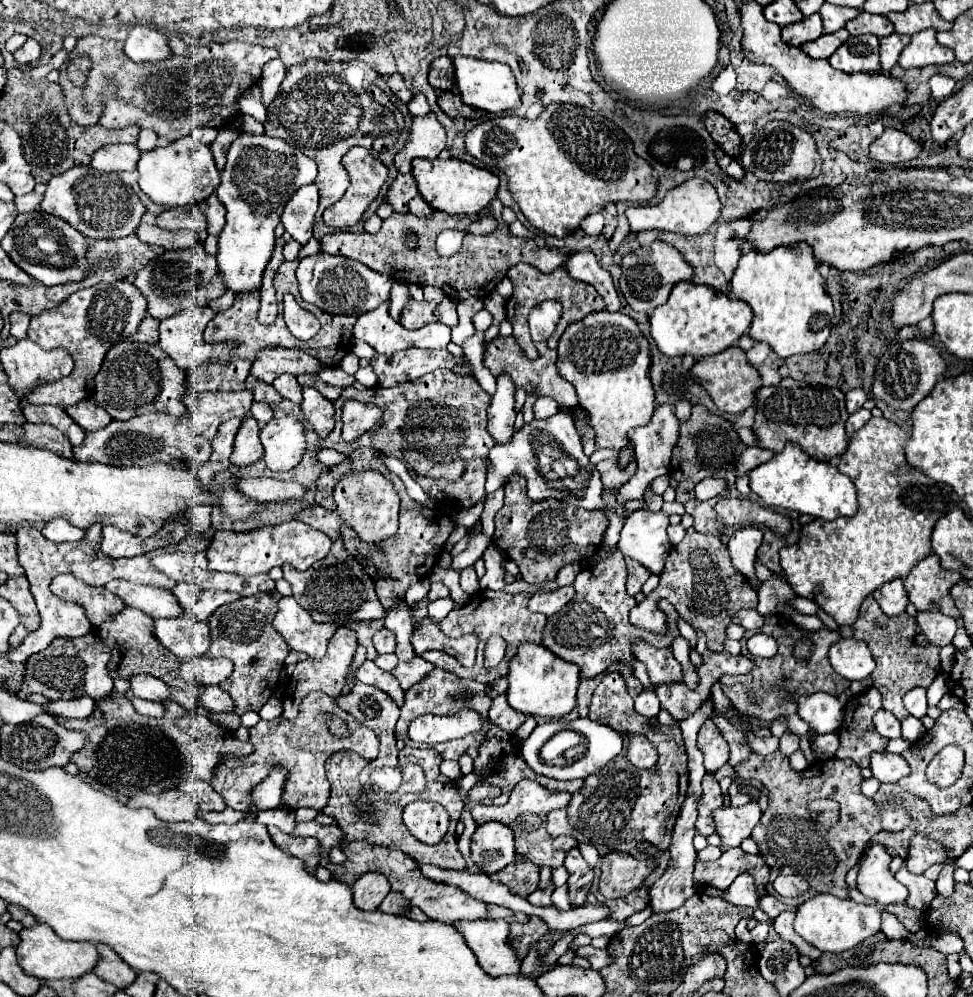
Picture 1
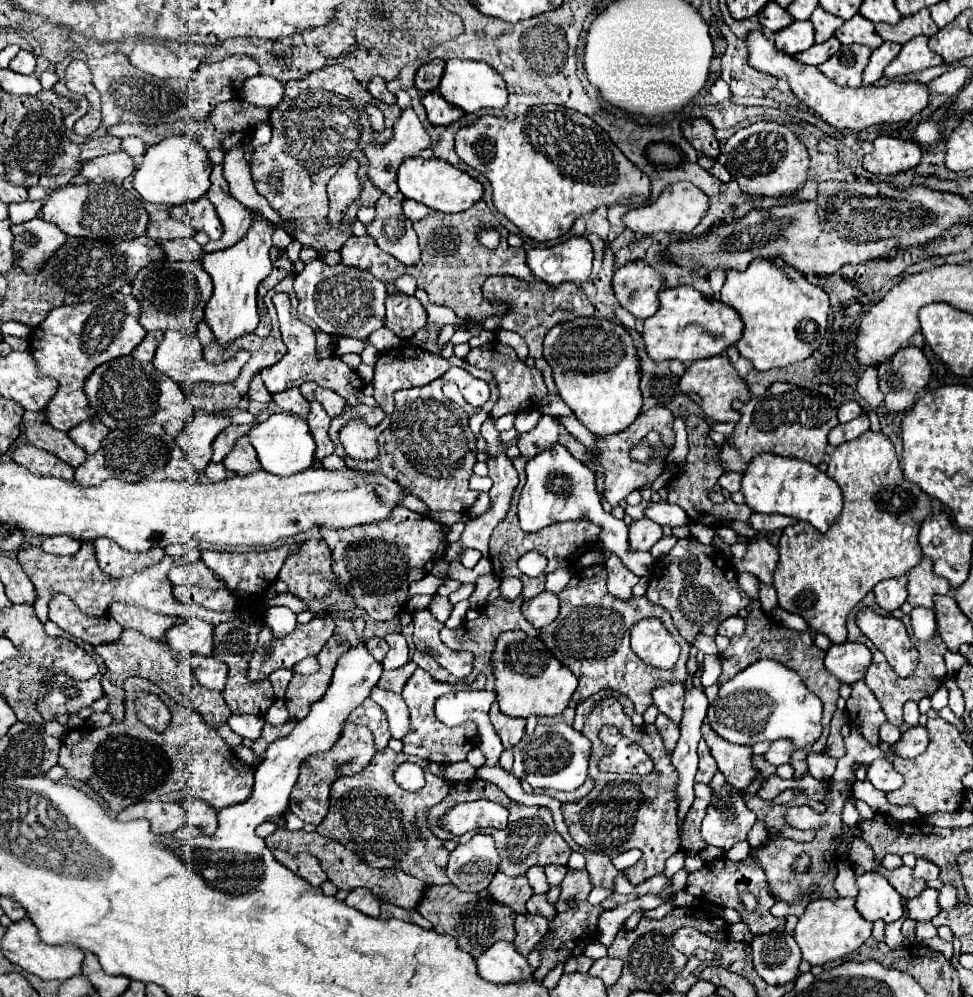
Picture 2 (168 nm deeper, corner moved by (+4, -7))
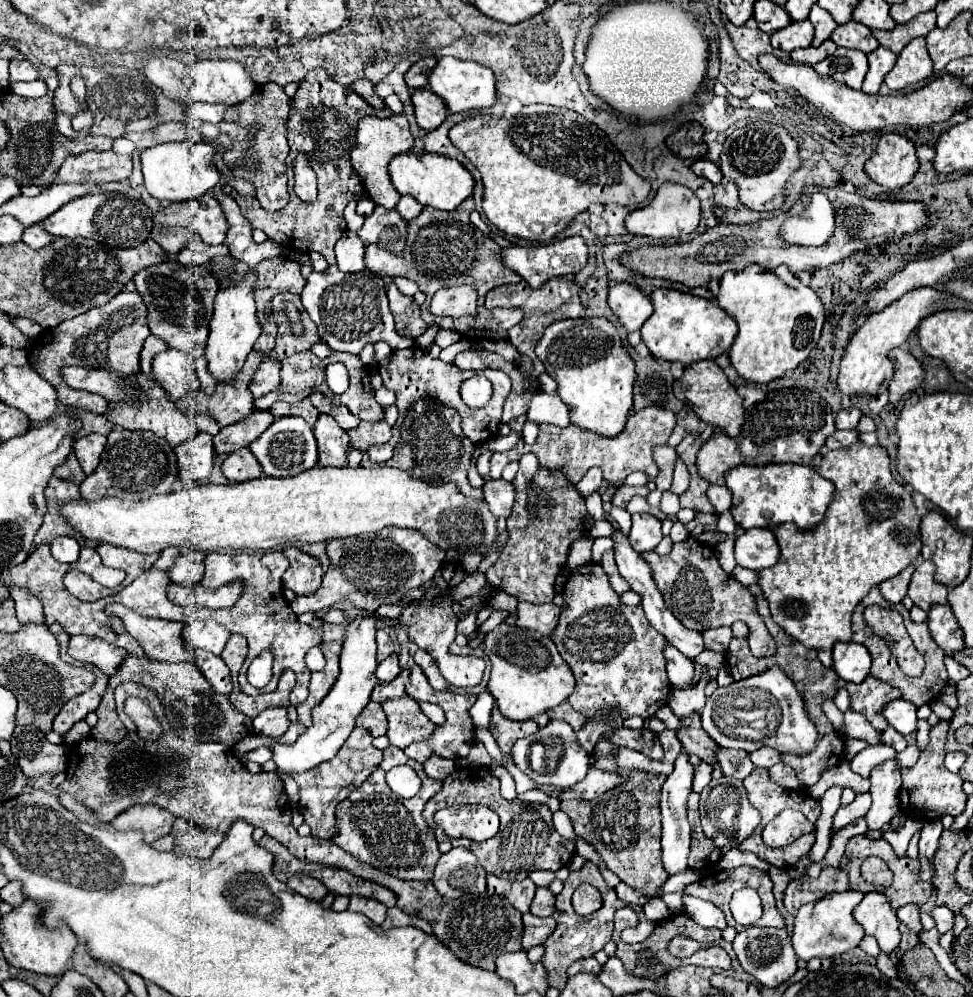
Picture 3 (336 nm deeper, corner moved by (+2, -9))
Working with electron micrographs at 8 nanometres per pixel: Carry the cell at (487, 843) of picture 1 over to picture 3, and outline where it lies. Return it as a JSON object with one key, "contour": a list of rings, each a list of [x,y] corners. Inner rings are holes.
{"contour":[[[452,847],[450,853],[444,853],[436,865],[434,871],[434,887],[440,891],[440,895],[444,897],[462,897],[468,893],[484,893],[486,891],[486,871],[480,865],[478,857],[466,849],[466,847]]]}

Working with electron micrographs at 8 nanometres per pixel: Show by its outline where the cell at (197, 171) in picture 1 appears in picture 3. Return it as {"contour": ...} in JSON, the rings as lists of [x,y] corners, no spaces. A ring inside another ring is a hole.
{"contour":[[[192,141],[162,143],[142,151],[144,185],[148,193],[162,203],[202,197],[220,181],[220,173],[214,165],[214,151],[216,147],[212,143],[192,143]]]}

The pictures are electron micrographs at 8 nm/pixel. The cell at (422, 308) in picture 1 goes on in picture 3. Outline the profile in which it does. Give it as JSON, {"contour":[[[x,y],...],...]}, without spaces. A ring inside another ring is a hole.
{"contour":[[[394,283],[388,287],[388,299],[390,299],[390,311],[396,321],[396,333],[400,333],[402,337],[416,339],[428,329],[429,325],[424,323],[416,301],[412,297],[402,295]]]}

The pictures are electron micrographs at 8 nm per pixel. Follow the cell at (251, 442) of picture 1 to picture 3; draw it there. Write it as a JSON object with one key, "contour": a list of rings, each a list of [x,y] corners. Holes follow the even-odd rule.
{"contour":[[[248,447],[230,453],[222,461],[222,473],[226,475],[230,483],[240,483],[240,481],[248,481],[248,479],[256,479],[264,475],[260,463],[256,461],[254,453]]]}

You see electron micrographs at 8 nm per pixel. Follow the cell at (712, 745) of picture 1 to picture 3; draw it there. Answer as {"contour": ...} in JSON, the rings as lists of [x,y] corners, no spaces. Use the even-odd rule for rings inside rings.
{"contour":[[[690,755],[690,761],[694,763],[694,785],[692,785],[692,789],[696,793],[700,793],[712,779],[712,767],[696,755]]]}

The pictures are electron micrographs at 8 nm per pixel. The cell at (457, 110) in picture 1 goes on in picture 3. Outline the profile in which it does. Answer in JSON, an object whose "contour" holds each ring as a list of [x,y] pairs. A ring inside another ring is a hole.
{"contour":[[[418,89],[412,93],[410,99],[414,105],[416,121],[426,131],[438,129],[444,123],[444,119],[448,117],[448,109],[446,109],[444,101],[440,101],[440,97],[436,97],[430,89]]]}

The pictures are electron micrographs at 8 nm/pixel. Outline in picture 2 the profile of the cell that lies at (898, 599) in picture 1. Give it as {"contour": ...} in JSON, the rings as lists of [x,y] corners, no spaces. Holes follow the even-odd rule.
{"contour":[[[906,575],[896,577],[896,579],[880,581],[880,583],[874,587],[874,593],[876,593],[876,601],[878,601],[878,605],[884,607],[886,611],[900,609],[902,603],[906,601],[906,597],[908,597],[906,583],[908,583]]]}

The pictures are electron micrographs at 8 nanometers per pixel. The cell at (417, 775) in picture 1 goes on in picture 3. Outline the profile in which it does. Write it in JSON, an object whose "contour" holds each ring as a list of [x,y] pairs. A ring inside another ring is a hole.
{"contour":[[[370,701],[366,705],[366,709],[362,711],[362,715],[356,719],[356,727],[364,727],[372,733],[372,737],[382,737],[386,735],[388,731],[388,721],[386,721],[386,715],[382,711],[382,705],[380,703],[374,703]]]}

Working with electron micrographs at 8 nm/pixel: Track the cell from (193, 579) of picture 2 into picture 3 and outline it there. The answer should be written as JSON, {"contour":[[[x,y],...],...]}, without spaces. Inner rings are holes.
{"contour":[[[186,551],[170,567],[170,579],[178,585],[200,583],[202,575],[204,575],[204,553],[202,551]]]}

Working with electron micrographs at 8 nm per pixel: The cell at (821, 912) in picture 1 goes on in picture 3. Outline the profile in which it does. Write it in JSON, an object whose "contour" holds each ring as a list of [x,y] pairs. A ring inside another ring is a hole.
{"contour":[[[848,889],[842,893],[828,895],[820,901],[802,905],[802,909],[796,915],[794,933],[792,933],[792,945],[794,945],[796,955],[804,961],[810,961],[814,957],[836,957],[836,955],[842,955],[854,947],[858,947],[858,943],[864,937],[864,929],[862,929],[862,925],[856,925],[852,911],[862,901],[862,897],[864,897],[864,893]]]}

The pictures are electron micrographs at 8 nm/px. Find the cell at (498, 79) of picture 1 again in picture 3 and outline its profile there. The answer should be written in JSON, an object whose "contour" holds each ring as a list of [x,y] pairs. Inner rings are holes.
{"contour":[[[440,57],[438,65],[432,69],[432,75],[428,77],[428,87],[444,99],[448,113],[462,113],[472,109],[488,109],[496,103],[496,77],[494,73],[476,63],[476,61],[462,61],[454,57]]]}

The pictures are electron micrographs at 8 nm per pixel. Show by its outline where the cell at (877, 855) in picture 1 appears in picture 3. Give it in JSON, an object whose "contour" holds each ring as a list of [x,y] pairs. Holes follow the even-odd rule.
{"contour":[[[870,891],[854,909],[854,919],[864,927],[866,935],[874,935],[880,949],[892,953],[900,943],[896,909],[890,905],[888,897],[878,891]]]}

